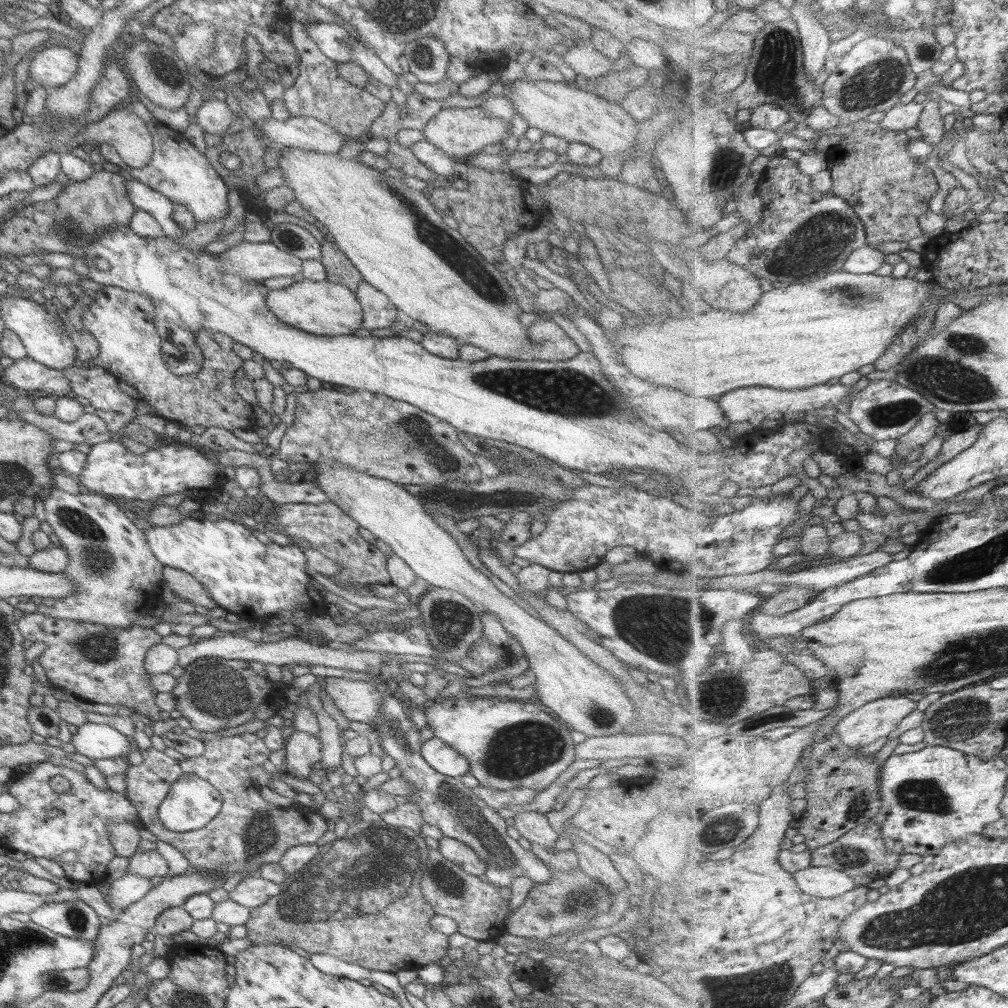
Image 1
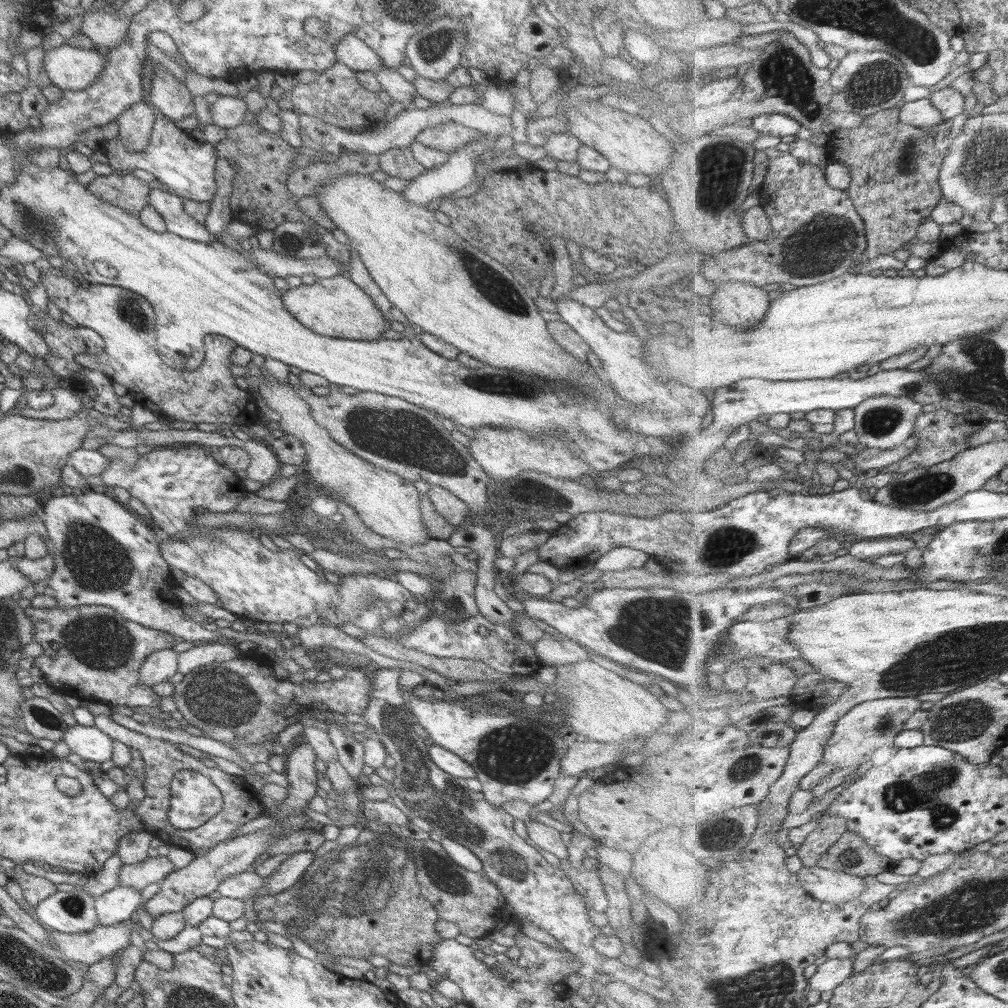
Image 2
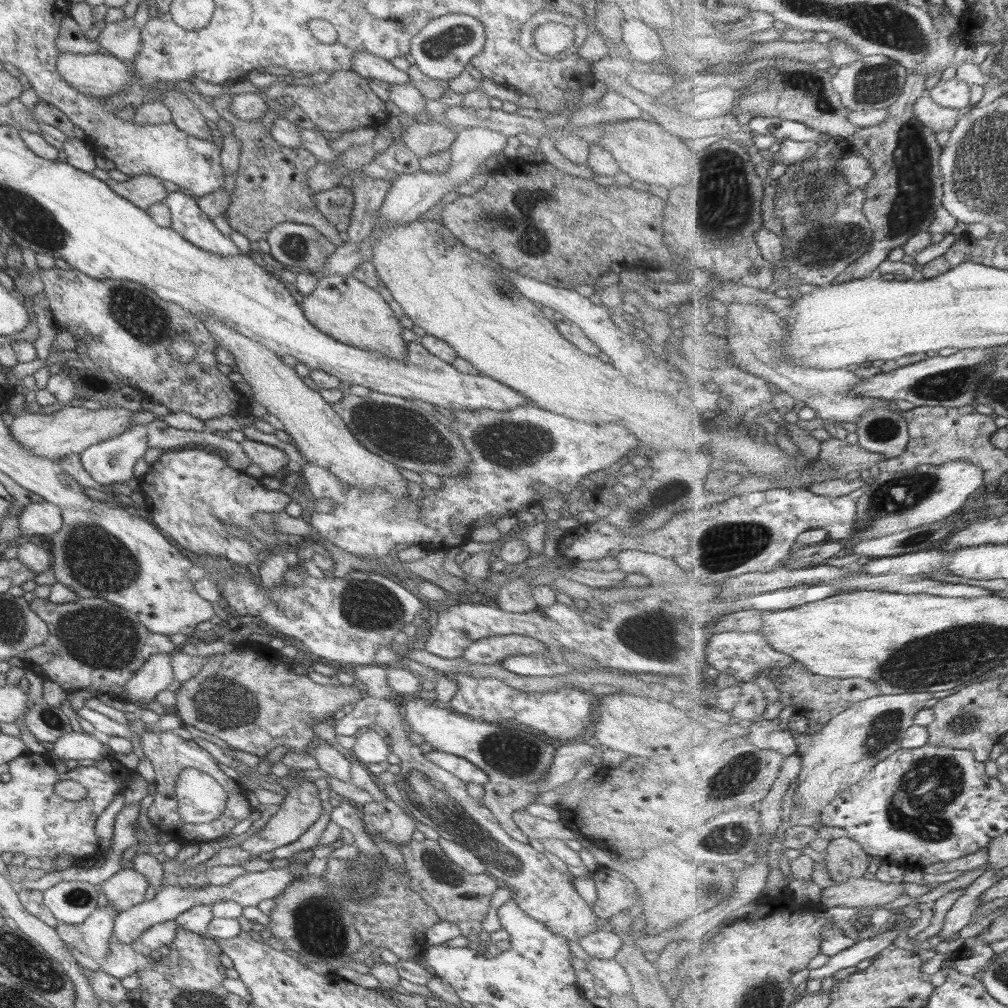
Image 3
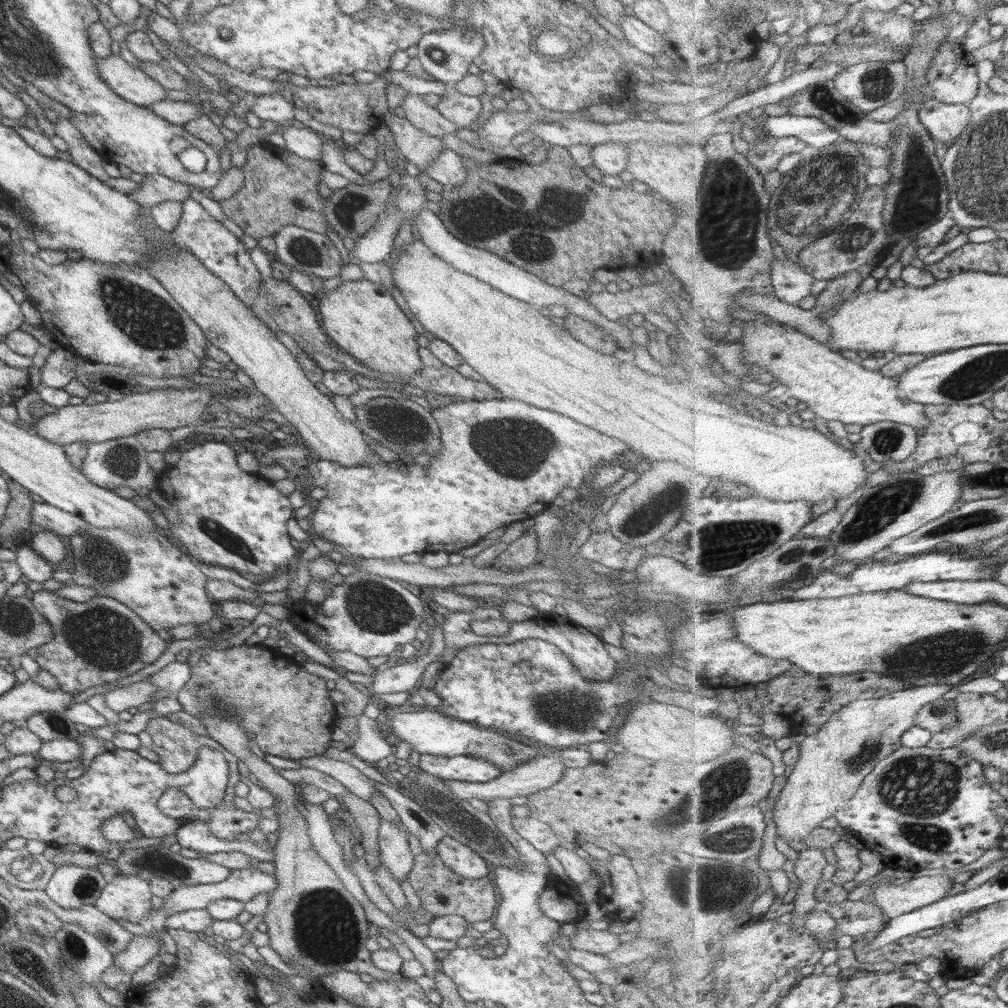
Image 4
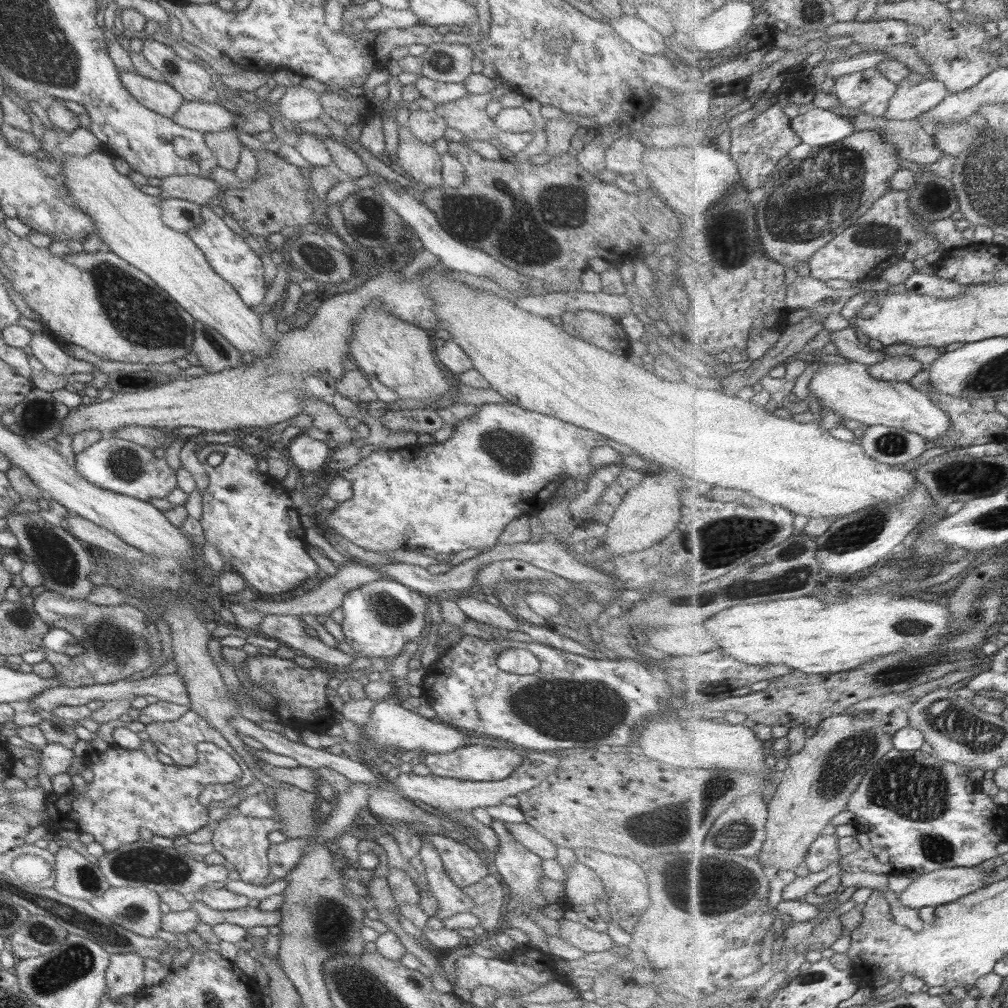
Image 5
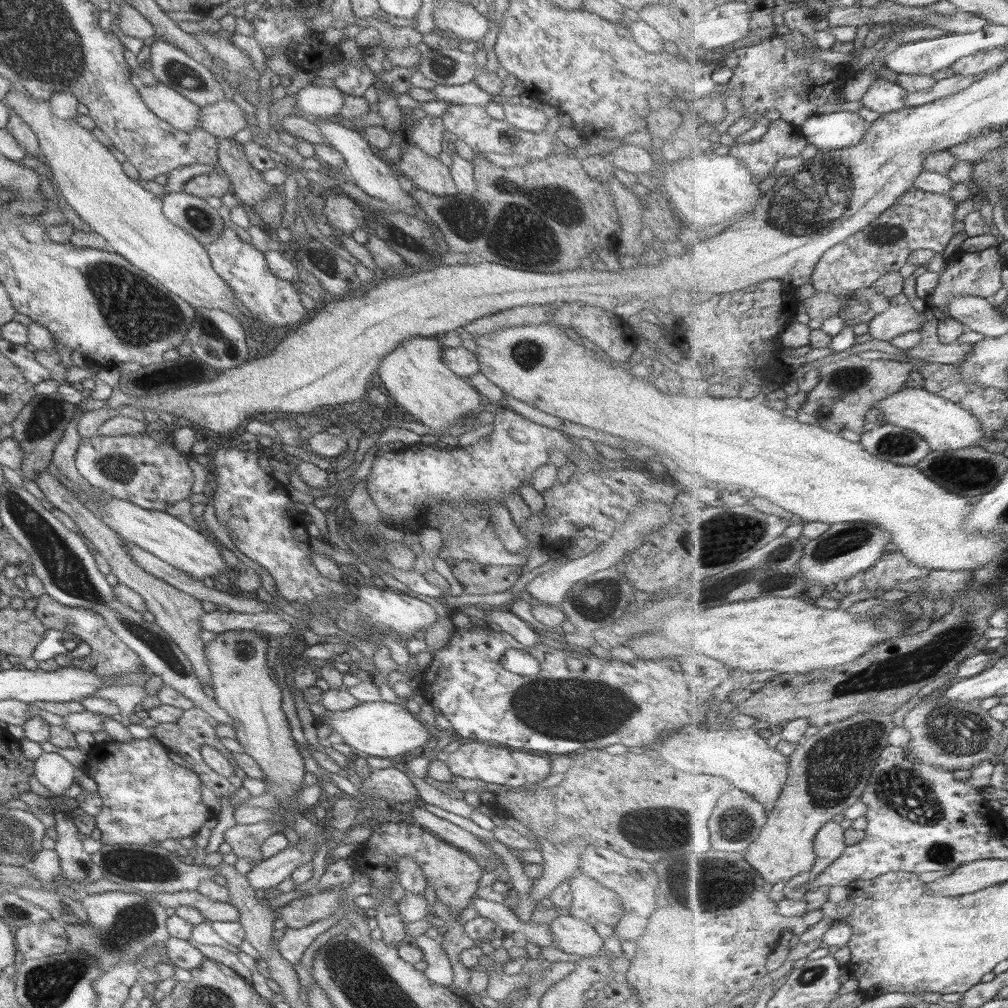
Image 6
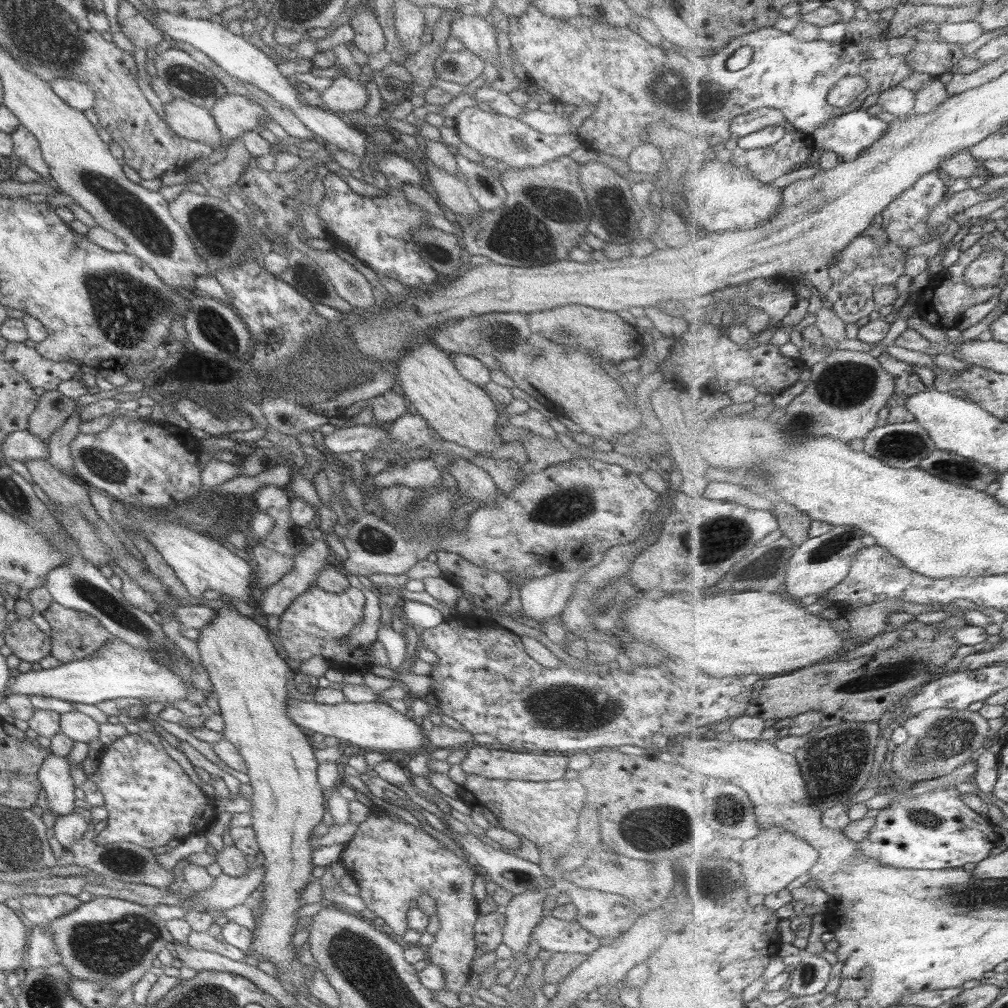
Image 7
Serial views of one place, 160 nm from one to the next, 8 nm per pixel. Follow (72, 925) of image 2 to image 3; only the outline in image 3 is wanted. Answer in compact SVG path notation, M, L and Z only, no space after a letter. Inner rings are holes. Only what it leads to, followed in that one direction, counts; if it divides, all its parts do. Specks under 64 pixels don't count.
M57 882L42 892L42 902L56 924L78 925L97 908L97 890L87 882Z

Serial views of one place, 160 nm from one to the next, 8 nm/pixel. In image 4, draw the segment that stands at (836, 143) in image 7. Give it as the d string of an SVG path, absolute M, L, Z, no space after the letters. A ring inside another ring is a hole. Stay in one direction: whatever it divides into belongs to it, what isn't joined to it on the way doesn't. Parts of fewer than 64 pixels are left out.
M781 115L767 117L765 130L772 135L783 137L797 137L807 145L818 147L820 150L825 146L843 140L842 134L829 126L822 118L811 115L795 116Z

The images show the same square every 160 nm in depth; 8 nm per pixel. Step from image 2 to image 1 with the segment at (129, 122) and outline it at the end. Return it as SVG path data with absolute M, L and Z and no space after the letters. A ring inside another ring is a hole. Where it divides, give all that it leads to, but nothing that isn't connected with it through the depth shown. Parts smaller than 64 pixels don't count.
M125 109L111 110L99 122L87 123L76 144L86 148L91 140L112 146L119 158L133 168L142 167L151 156L147 126L135 113Z

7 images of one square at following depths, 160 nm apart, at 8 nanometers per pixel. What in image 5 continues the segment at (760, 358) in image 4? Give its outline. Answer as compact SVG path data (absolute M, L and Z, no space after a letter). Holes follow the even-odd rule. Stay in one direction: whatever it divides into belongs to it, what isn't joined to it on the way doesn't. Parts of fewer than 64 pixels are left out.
M848 361L845 364L818 362L812 375L809 390L813 392L823 409L835 412L842 423L857 421L866 427L891 426L892 428L913 431L929 440L945 437L951 429L949 414L939 408L925 391L918 390L907 382L887 382L870 375L869 364Z

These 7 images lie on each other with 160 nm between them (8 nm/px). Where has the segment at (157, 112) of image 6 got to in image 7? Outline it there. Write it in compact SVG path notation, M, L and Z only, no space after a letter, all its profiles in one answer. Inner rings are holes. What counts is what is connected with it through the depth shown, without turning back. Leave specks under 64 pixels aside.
M174 98L162 105L163 120L181 138L202 142L212 150L219 148L223 140L208 110L186 100Z

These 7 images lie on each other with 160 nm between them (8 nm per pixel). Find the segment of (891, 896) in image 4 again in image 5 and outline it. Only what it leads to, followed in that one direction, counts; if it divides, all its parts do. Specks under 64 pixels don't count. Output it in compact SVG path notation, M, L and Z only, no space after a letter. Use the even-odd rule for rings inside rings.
M943 868L925 875L921 875L902 892L899 897L899 906L921 911L925 907L937 908L942 905L957 902L958 899L967 897L973 892L979 891L987 884L990 872L985 872L981 868Z

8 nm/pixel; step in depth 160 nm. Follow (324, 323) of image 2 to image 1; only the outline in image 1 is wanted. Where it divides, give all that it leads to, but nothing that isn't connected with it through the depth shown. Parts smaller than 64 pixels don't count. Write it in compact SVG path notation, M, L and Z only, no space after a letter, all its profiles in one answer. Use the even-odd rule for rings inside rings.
M302 279L283 289L271 289L264 294L266 307L281 322L307 331L309 334L321 336L352 335L355 330L362 328L362 310L354 292L339 283L313 282Z

